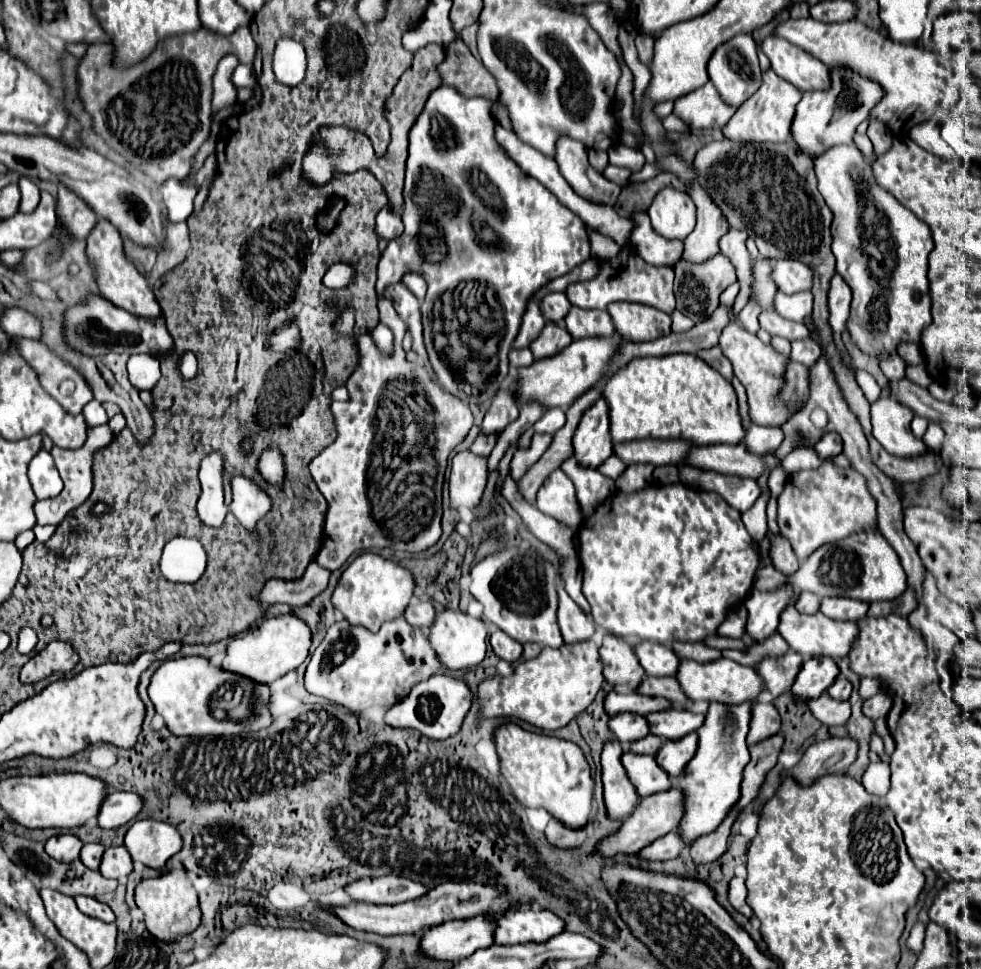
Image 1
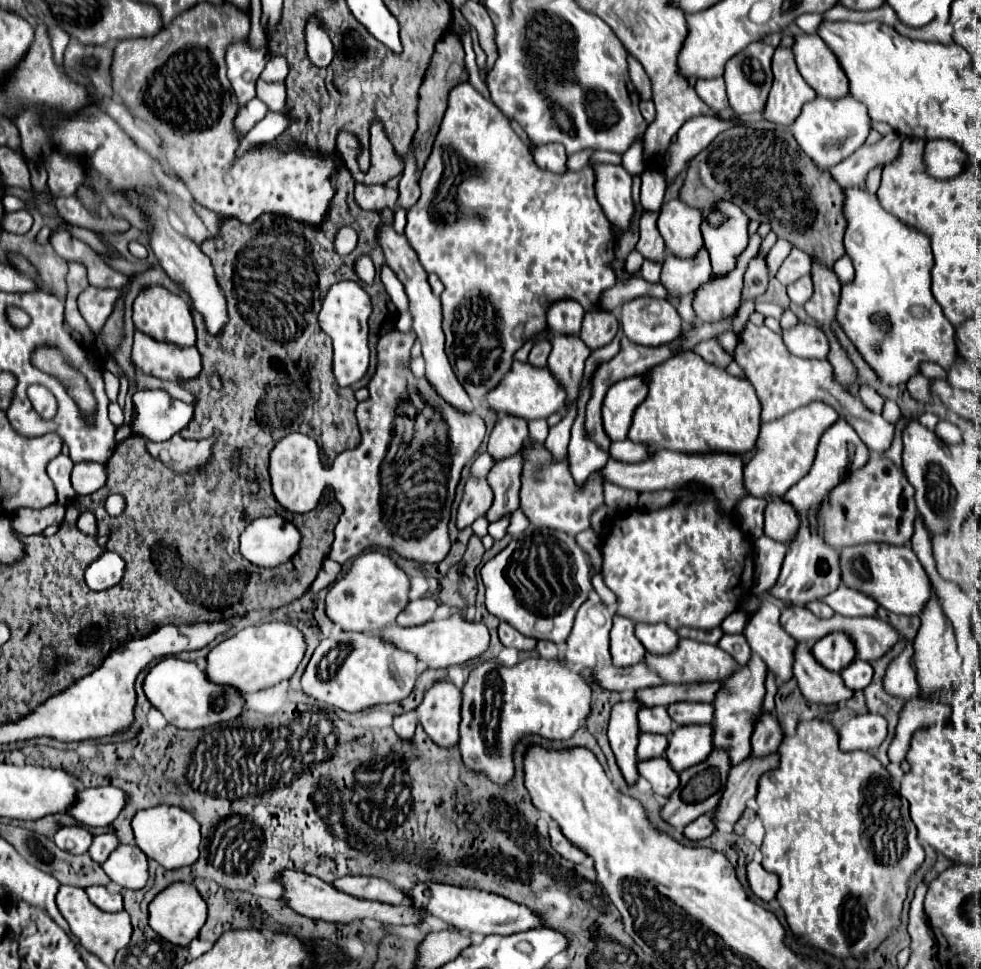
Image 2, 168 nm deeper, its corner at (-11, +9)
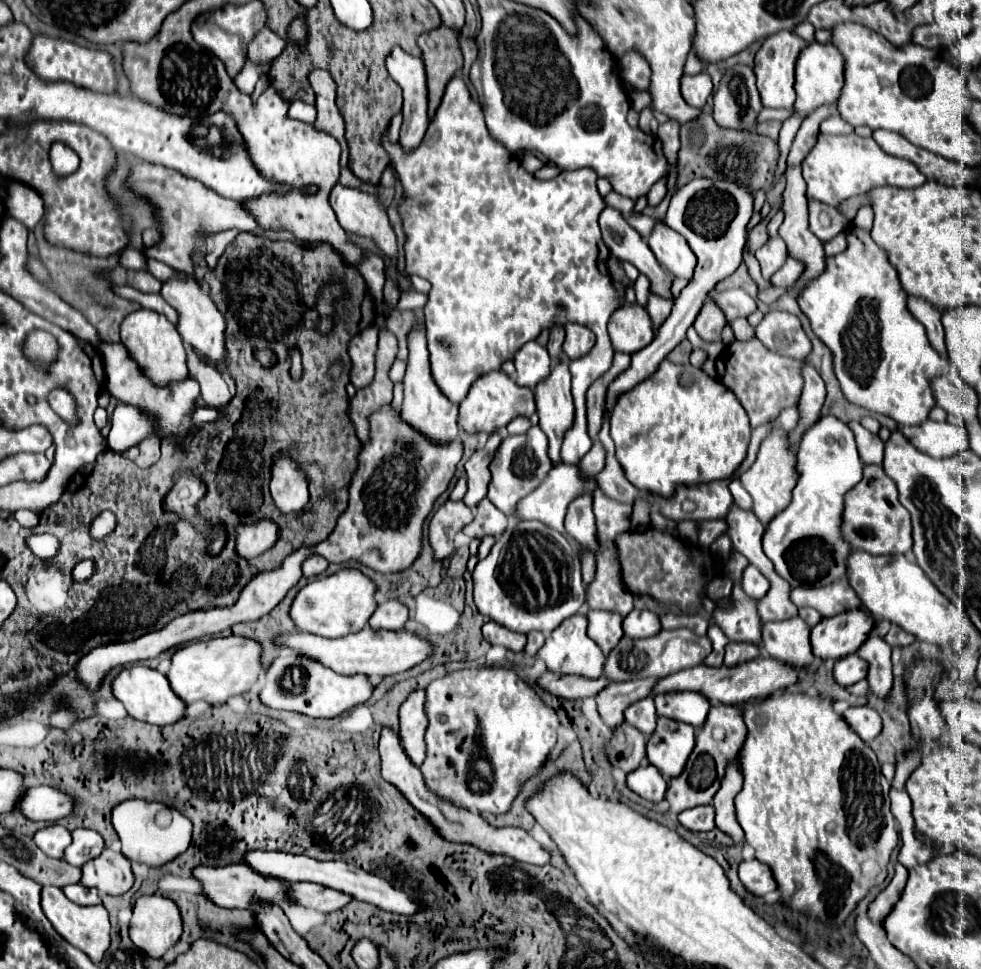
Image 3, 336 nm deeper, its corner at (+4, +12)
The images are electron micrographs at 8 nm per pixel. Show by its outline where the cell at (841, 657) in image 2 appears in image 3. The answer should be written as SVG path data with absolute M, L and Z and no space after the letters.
M852 609L848 613L840 613L828 619L822 619L810 633L810 643L812 643L812 653L820 659L842 659L850 653L854 653L860 647L860 641L864 641L864 637L868 637L868 633L872 631L872 617L862 613L860 609Z

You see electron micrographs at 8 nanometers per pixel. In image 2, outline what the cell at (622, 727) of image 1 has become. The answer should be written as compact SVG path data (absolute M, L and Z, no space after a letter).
M643 706L639 710L639 728L641 728L641 732L669 734L673 730L673 720L667 714L665 706L655 706L655 708Z

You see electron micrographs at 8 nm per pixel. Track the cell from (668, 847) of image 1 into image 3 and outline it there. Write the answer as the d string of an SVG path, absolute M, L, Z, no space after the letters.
M692 807L678 815L678 821L690 831L710 831L714 827L714 807Z

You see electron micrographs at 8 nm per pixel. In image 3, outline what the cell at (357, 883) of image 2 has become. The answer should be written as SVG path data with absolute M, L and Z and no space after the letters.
M292 883L290 897L296 905L310 907L316 911L336 911L352 901L348 893L340 893L336 889L318 885L318 883Z

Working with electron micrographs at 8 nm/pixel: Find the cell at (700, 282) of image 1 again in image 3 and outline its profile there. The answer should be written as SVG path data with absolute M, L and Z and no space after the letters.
M708 299L694 321L696 333L706 341L720 341L720 331L724 325L726 325L724 311L714 301Z

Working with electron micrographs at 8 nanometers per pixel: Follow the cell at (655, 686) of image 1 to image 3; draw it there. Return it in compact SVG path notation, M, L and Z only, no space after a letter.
M546 671L542 673L538 683L562 699L586 699L598 695L610 681L604 675L598 679L588 679L582 675L562 675Z

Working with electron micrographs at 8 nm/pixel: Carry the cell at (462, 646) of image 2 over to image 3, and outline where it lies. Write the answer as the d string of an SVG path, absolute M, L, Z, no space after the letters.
M366 625L358 633L350 633L346 637L320 637L320 635L310 635L310 633L286 633L278 637L278 643L304 653L308 657L316 657L318 661L324 661L330 669L336 669L338 673L368 673L372 677L386 677L386 675L398 675L414 665L422 663L430 655L434 655L436 645L418 633L410 631L388 631L388 629L370 629Z

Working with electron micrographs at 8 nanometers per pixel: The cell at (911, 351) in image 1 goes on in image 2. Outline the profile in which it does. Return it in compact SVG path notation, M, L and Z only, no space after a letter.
M933 362L923 364L921 374L923 374L923 376L927 376L929 380L947 380L947 372L945 372L943 368L939 368L937 364L933 364Z

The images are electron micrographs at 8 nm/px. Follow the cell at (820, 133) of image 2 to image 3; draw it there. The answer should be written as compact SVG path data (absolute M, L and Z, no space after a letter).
M808 199L808 211L810 211L810 231L816 233L822 241L836 237L848 225L848 219L826 203Z

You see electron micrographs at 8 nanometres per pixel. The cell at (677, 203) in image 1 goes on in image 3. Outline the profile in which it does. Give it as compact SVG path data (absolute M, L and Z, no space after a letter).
M658 221L654 225L648 237L648 247L668 273L684 279L692 277L692 271L696 267L696 255L692 253L684 237L670 229L664 221Z

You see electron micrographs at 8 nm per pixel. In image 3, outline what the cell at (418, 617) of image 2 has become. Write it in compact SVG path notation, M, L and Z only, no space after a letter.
M386 601L386 603L378 605L374 615L370 617L370 625L374 629L402 631L406 621L408 621L408 607L402 605L400 601Z

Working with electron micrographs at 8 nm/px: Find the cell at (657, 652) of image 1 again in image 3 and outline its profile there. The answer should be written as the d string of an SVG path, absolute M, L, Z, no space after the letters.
M632 609L626 617L624 617L624 635L630 639L646 639L646 637L654 637L656 633L662 631L658 615L648 611L648 609Z

